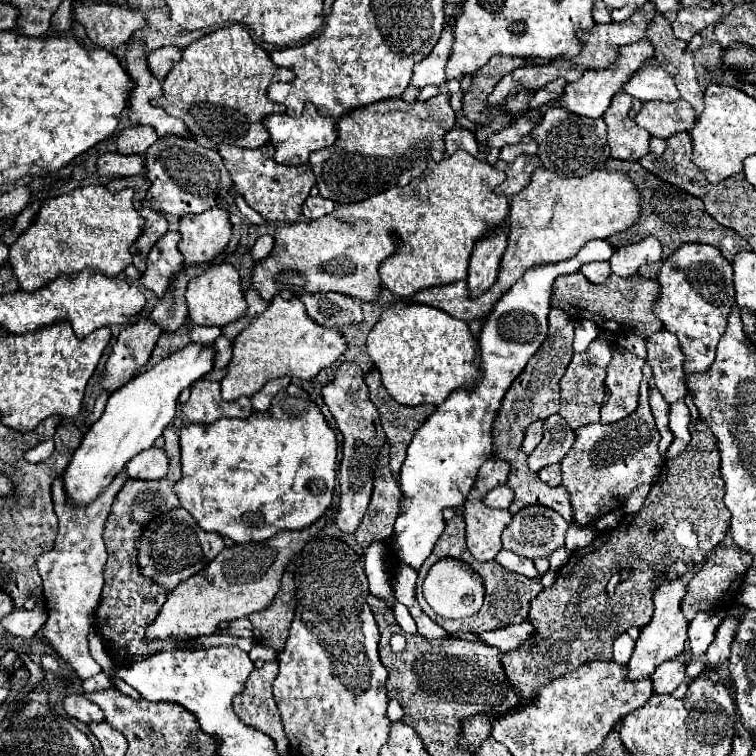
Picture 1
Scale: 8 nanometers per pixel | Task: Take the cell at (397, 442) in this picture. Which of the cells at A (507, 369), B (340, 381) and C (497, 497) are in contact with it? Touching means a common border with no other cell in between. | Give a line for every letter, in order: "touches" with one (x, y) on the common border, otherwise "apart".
A: touches (412, 438)
B: touches (376, 407)
C: apart

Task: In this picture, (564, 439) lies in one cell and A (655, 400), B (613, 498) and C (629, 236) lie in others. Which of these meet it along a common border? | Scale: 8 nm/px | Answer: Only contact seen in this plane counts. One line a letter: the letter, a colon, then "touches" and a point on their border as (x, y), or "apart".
A: apart
B: touches (570, 448)
C: apart

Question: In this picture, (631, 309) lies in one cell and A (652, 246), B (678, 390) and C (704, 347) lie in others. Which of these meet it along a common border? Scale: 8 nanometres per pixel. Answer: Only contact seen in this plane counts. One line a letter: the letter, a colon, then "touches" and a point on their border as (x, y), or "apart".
A: touches (624, 277)
B: touches (654, 332)
C: touches (654, 302)

